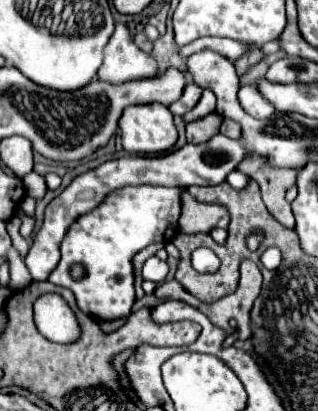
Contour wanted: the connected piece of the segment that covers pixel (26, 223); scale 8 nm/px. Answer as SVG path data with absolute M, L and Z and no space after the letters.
M20 208L17 210L16 215L21 220L20 234L26 239L30 238L34 229L35 219L27 216Z

